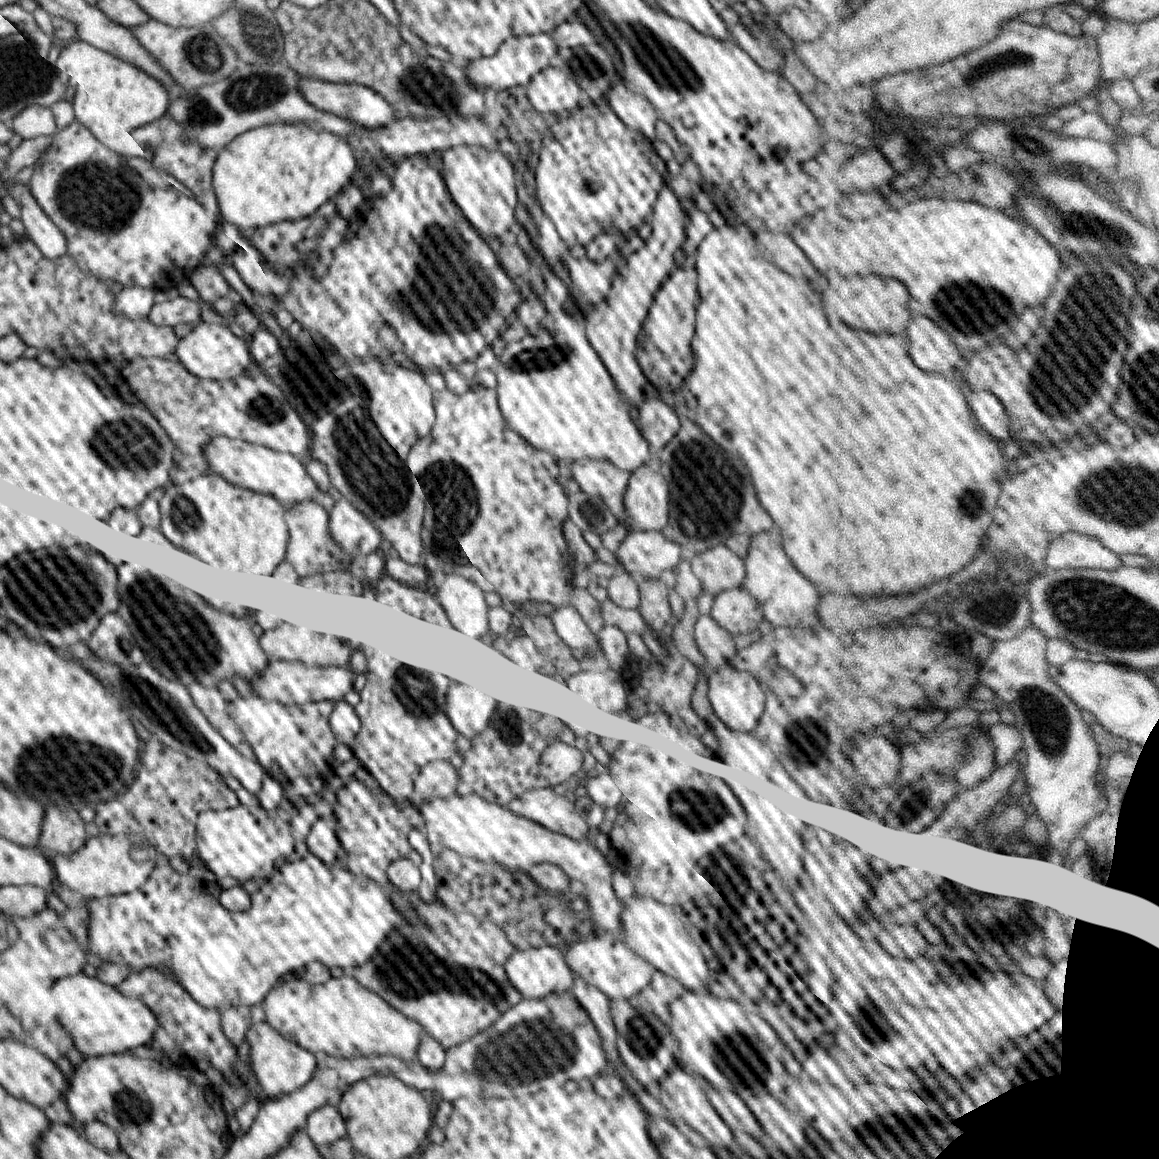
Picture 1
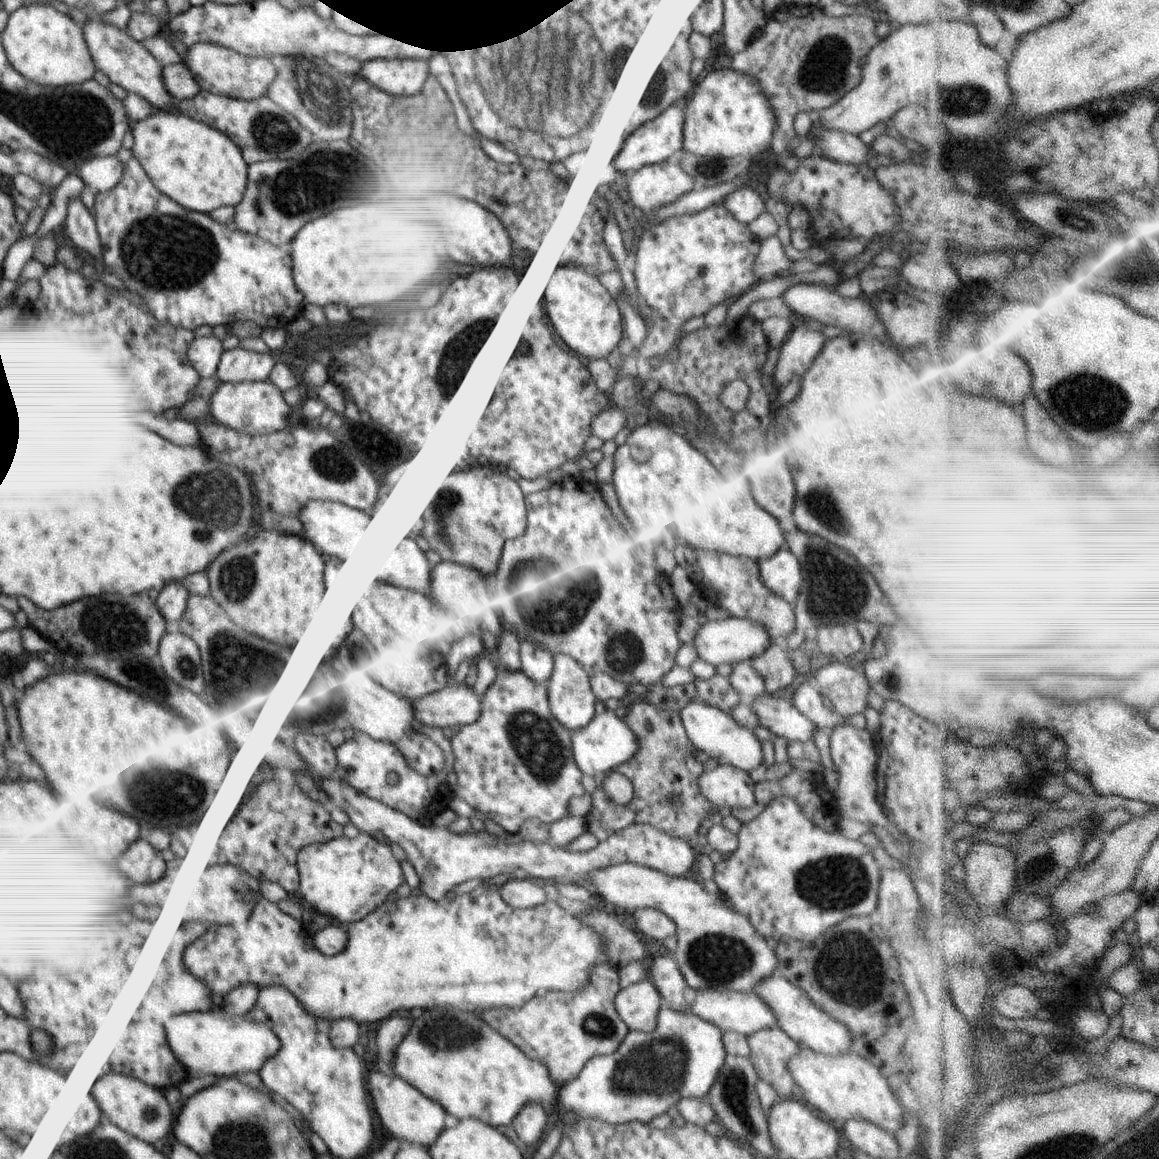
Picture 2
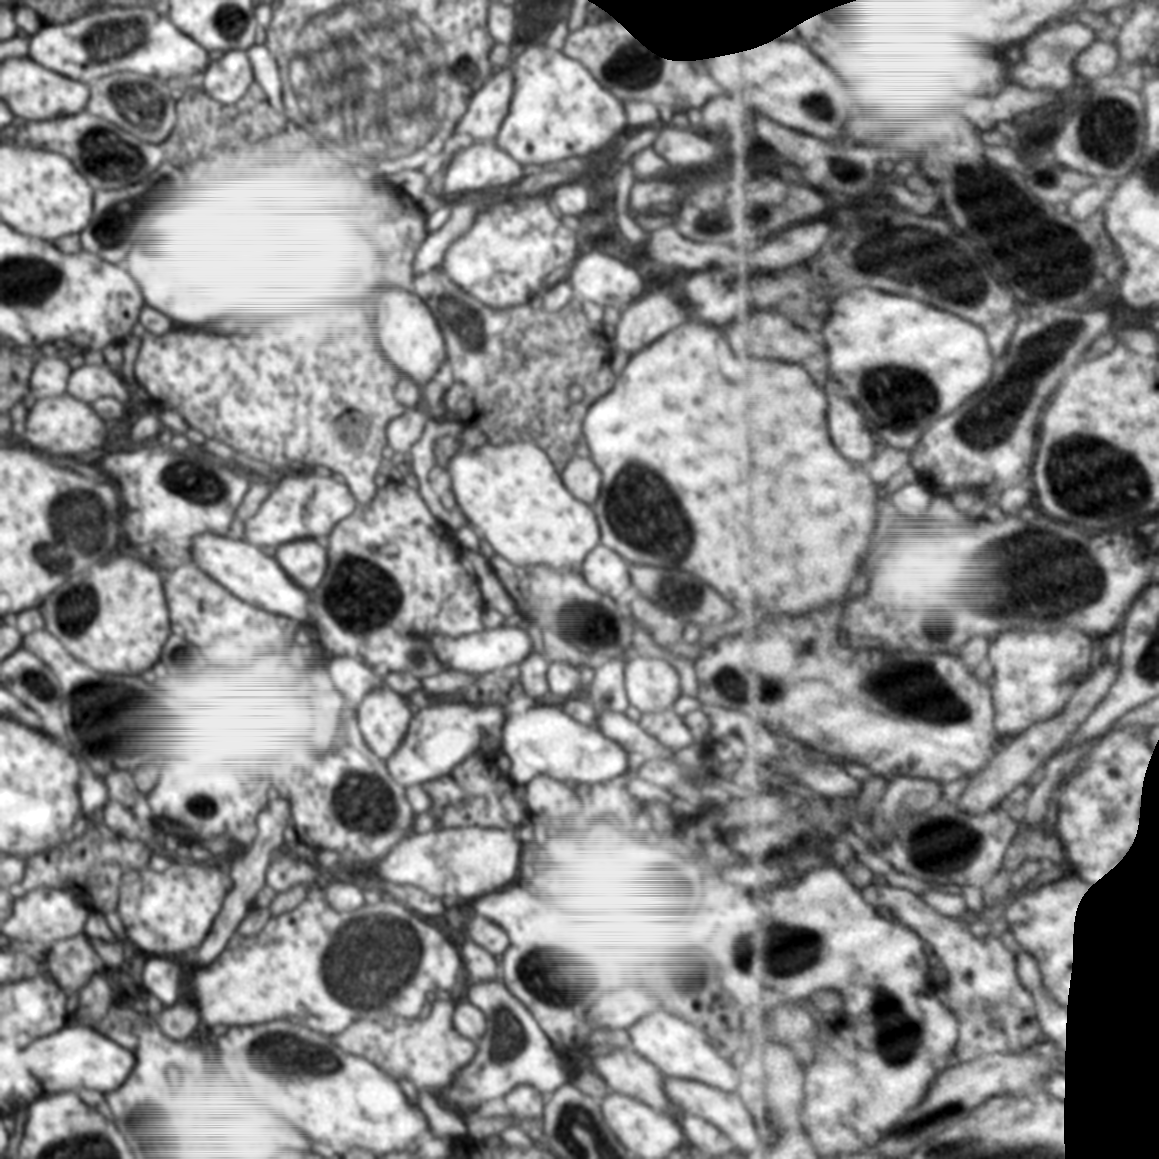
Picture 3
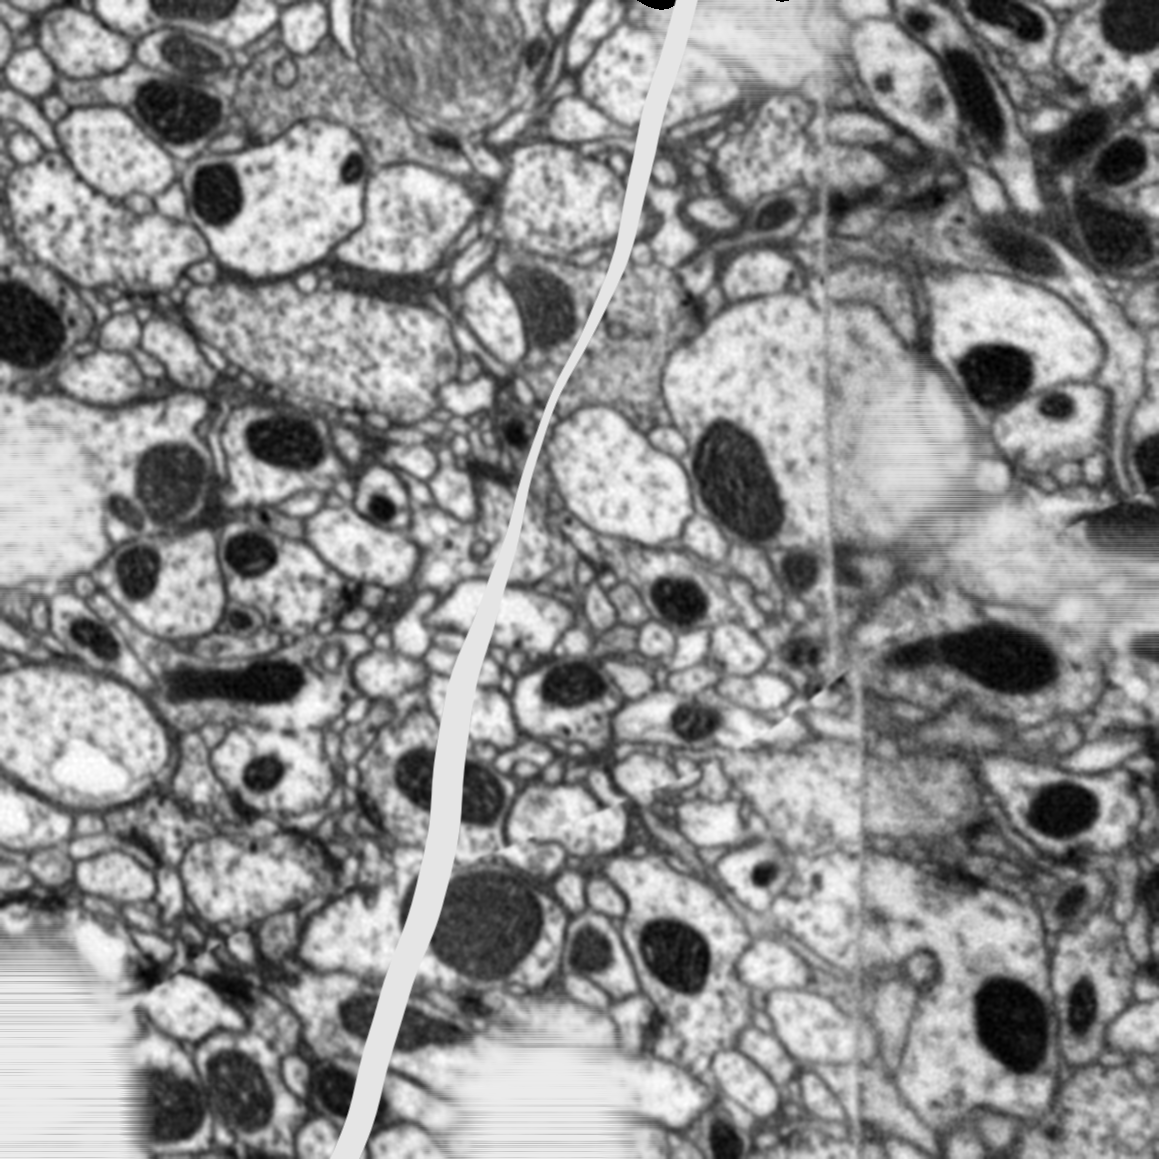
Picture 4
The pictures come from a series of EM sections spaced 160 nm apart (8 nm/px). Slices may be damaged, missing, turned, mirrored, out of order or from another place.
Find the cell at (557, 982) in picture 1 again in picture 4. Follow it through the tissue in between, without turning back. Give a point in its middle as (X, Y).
(581, 989)

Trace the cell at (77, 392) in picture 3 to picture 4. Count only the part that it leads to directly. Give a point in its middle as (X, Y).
(174, 345)

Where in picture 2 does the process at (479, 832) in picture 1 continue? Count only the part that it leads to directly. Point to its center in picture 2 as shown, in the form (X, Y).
(716, 946)

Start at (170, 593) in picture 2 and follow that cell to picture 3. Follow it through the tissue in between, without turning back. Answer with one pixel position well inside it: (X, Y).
(6, 640)

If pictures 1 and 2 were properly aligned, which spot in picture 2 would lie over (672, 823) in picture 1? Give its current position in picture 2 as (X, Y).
(784, 898)

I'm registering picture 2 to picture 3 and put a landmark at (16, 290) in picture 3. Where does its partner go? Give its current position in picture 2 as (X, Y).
(183, 257)

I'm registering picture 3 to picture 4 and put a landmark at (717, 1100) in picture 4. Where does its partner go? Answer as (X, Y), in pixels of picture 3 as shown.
(619, 1131)

